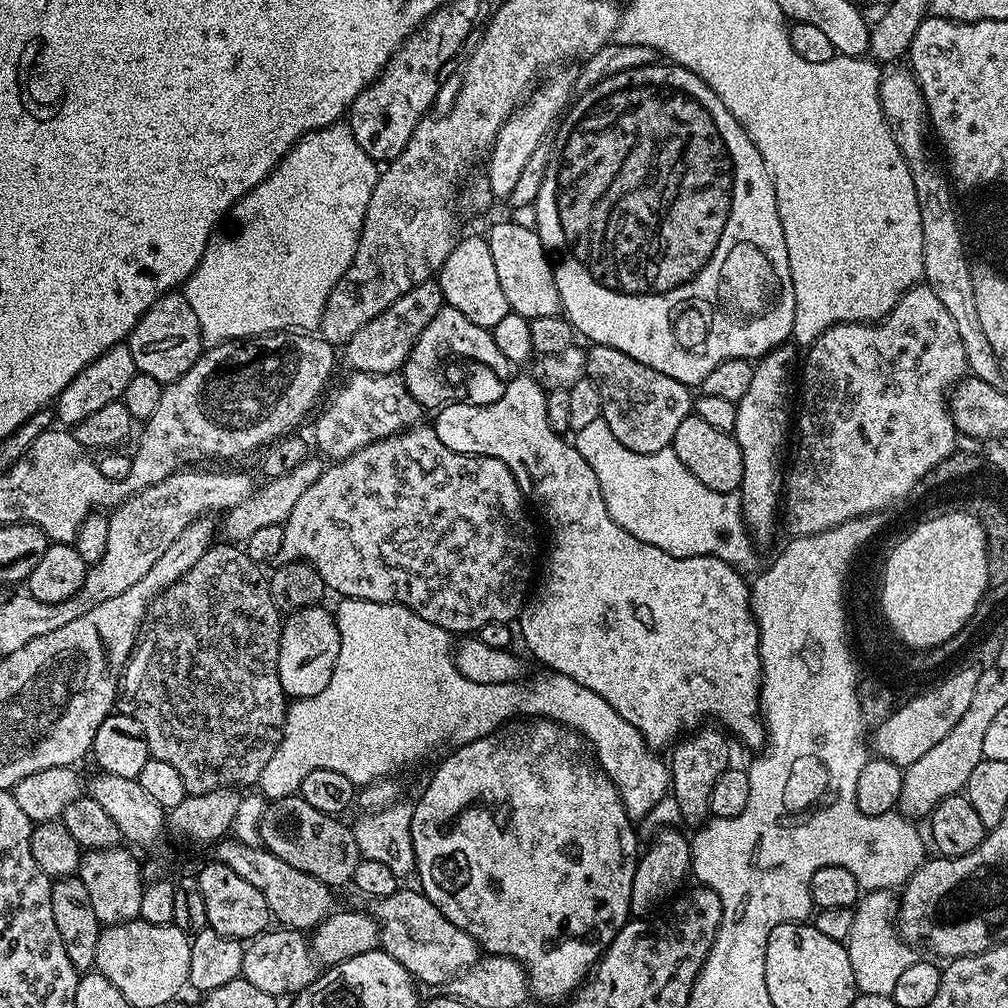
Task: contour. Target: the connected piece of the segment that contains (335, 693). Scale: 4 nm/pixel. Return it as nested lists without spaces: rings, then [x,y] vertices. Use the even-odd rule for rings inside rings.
[[[351,598],[341,599],[339,603],[340,605],[334,608],[336,625],[340,631],[340,653],[338,654],[338,662],[334,662],[334,674],[330,674],[330,682],[326,682],[326,690],[322,690],[322,694],[314,694],[305,700],[293,699],[288,704],[288,712],[284,716],[284,733],[282,734],[280,750],[274,754],[274,758],[270,758],[270,762],[266,762],[266,770],[262,770],[260,775],[258,792],[268,802],[297,795],[302,786],[302,778],[306,778],[306,774],[310,774],[310,770],[335,770],[338,774],[346,774],[346,778],[350,778],[350,782],[354,785],[371,784],[373,780],[391,777],[393,774],[396,774],[392,772],[406,767],[407,764],[418,763],[423,756],[430,755],[435,748],[442,747],[447,740],[452,743],[452,746],[469,744],[478,738],[488,736],[491,732],[495,732],[497,728],[504,727],[506,722],[515,721],[517,718],[547,718],[556,724],[563,724],[565,728],[575,728],[584,737],[589,749],[594,753],[594,759],[598,767],[614,782],[614,786],[620,792],[626,814],[634,822],[640,822],[643,816],[650,815],[659,806],[660,799],[669,795],[669,765],[665,761],[663,764],[656,757],[659,755],[649,748],[640,731],[634,726],[630,726],[630,722],[626,722],[626,718],[622,718],[622,714],[618,714],[618,710],[614,710],[614,706],[610,706],[610,702],[606,702],[606,698],[602,698],[602,694],[594,694],[594,690],[574,682],[574,678],[566,678],[557,672],[552,672],[549,675],[549,680],[538,681],[536,688],[523,688],[523,683],[520,682],[510,684],[479,684],[478,682],[470,682],[460,673],[456,666],[453,633],[448,632],[442,626],[434,626],[434,622],[426,622],[426,618],[414,614],[409,608],[403,608],[400,604],[379,604],[369,600],[353,600]],[[292,740],[294,743],[300,744],[300,748],[294,749],[293,752]]]

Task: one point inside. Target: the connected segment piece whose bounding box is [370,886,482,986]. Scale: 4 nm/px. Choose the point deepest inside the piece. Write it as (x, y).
(413, 931)

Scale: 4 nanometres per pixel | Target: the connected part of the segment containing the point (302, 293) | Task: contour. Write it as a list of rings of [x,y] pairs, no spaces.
[[[337,122],[325,128],[319,128],[317,132],[305,132],[304,137],[281,158],[280,165],[258,187],[247,192],[236,203],[230,213],[230,219],[227,221],[228,229],[226,229],[226,224],[223,231],[215,237],[214,243],[202,254],[194,274],[182,285],[186,302],[190,302],[190,307],[194,309],[194,314],[198,318],[200,337],[204,340],[205,345],[224,344],[228,340],[251,340],[253,336],[269,336],[272,332],[291,332],[293,330],[312,332],[319,329],[326,302],[330,298],[334,286],[338,286],[338,282],[346,274],[356,253],[356,247],[364,229],[366,208],[370,206],[370,196],[374,194],[380,174],[381,169],[378,167],[377,161],[372,160],[370,154],[366,154],[366,150],[362,150],[362,146],[358,146],[352,129],[348,127],[347,123]]]

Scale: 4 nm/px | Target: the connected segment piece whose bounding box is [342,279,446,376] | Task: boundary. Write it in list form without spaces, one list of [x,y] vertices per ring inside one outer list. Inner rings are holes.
[[[435,279],[422,282],[414,290],[402,294],[402,298],[398,298],[398,302],[394,302],[382,314],[378,314],[378,318],[372,318],[370,322],[366,322],[366,326],[362,326],[362,330],[358,330],[358,334],[354,334],[354,338],[350,338],[350,342],[342,345],[343,367],[345,364],[352,372],[369,372],[387,376],[399,373],[404,367],[410,350],[414,350],[414,344],[418,342],[418,336],[422,334],[422,330],[426,330],[426,326],[445,306],[444,295],[439,283]]]

